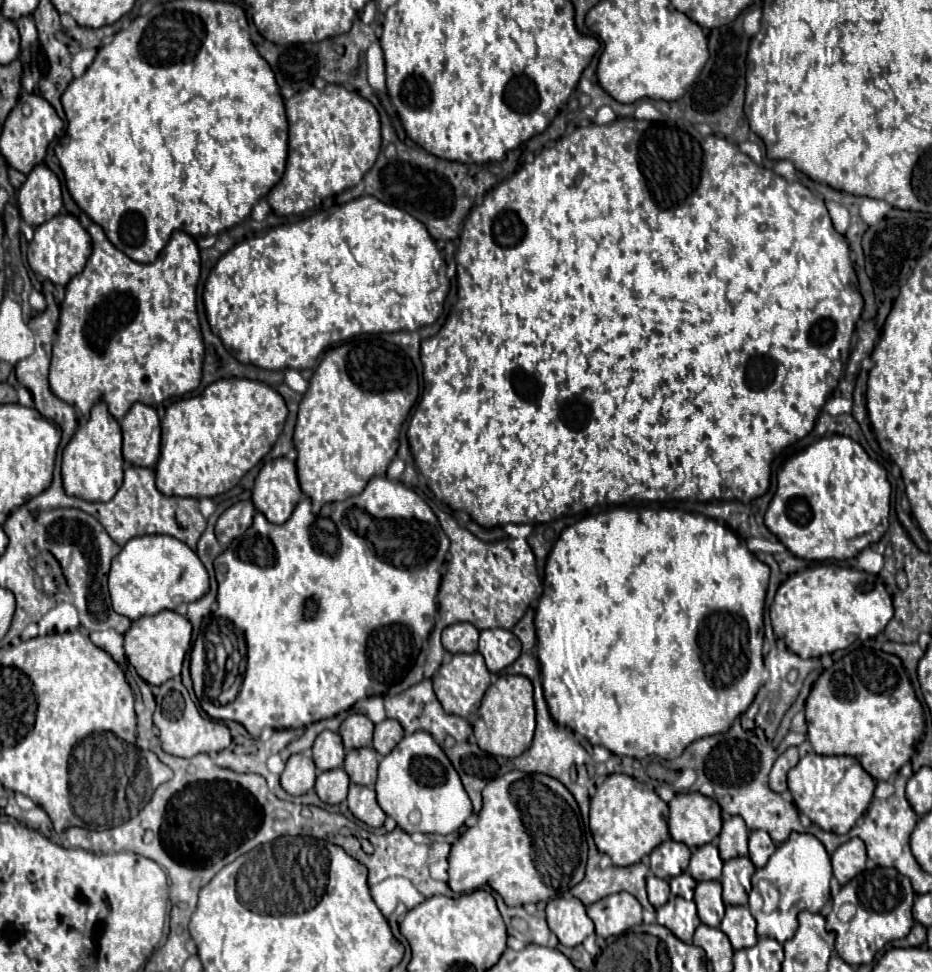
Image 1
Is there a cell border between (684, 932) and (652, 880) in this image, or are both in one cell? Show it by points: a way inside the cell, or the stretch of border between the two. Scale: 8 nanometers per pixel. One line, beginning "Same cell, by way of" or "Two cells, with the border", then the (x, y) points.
Two cells, with the border (657, 909), (663, 906), (663, 904), (666, 904), (670, 900), (670, 897), (672, 897)

